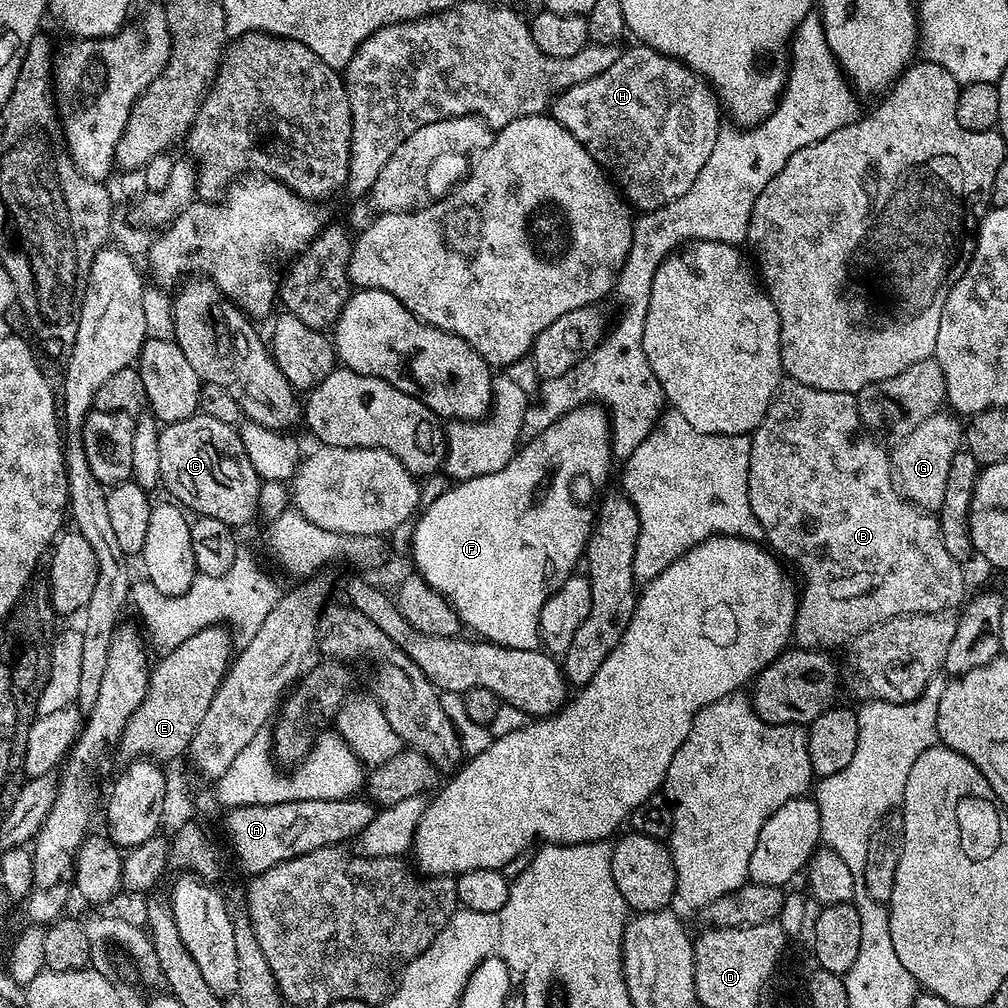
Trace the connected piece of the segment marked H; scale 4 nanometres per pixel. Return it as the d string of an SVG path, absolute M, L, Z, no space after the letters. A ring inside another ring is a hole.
M625 47L618 62L614 62L610 70L559 93L550 112L555 123L570 130L570 134L574 134L578 142L582 142L582 146L596 160L597 165L614 177L623 199L633 209L641 208L639 211L647 214L674 202L674 198L690 190L694 178L698 178L698 170L706 166L706 158L710 158L716 139L722 135L722 114L709 89L703 83L697 82L693 73L681 61L663 56L654 48L635 47Z

